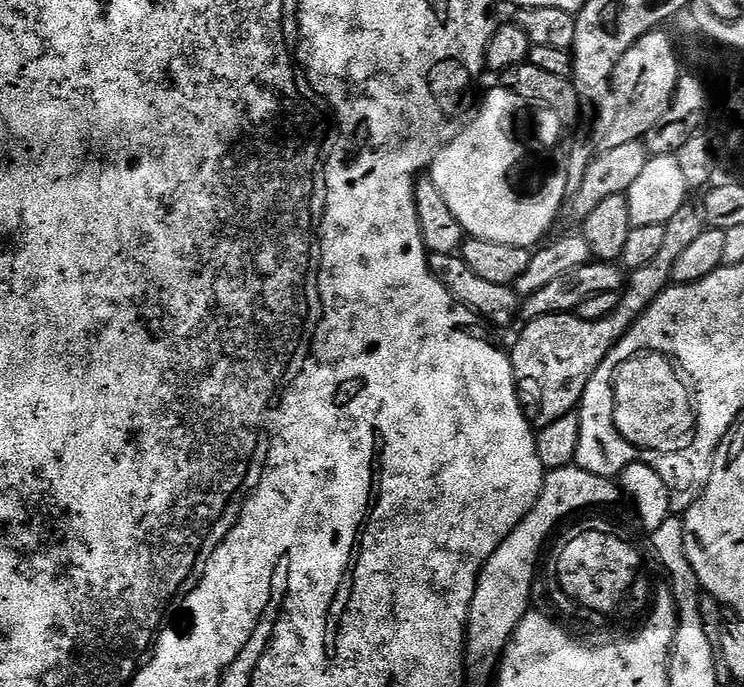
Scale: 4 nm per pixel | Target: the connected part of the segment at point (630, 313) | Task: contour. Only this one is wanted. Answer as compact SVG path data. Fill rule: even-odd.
M686 202L682 206L682 210L678 210L678 214L674 214L672 221L664 225L666 238L660 253L647 266L638 266L631 269L630 283L623 289L620 305L613 310L610 316L603 316L601 320L584 320L581 316L575 314L559 312L542 318L534 318L523 325L525 328L521 330L516 345L510 348L510 355L512 358L512 373L516 379L516 393L520 399L524 417L527 418L533 429L539 430L550 426L550 422L562 418L562 414L577 411L580 399L584 397L584 391L594 374L594 370L598 370L598 366L604 361L609 350L627 334L629 328L644 313L645 308L650 307L669 288L672 284L674 261L680 257L682 250L687 250L696 241L698 234L702 234L705 227L706 217L703 211L697 205L695 208L692 202Z

